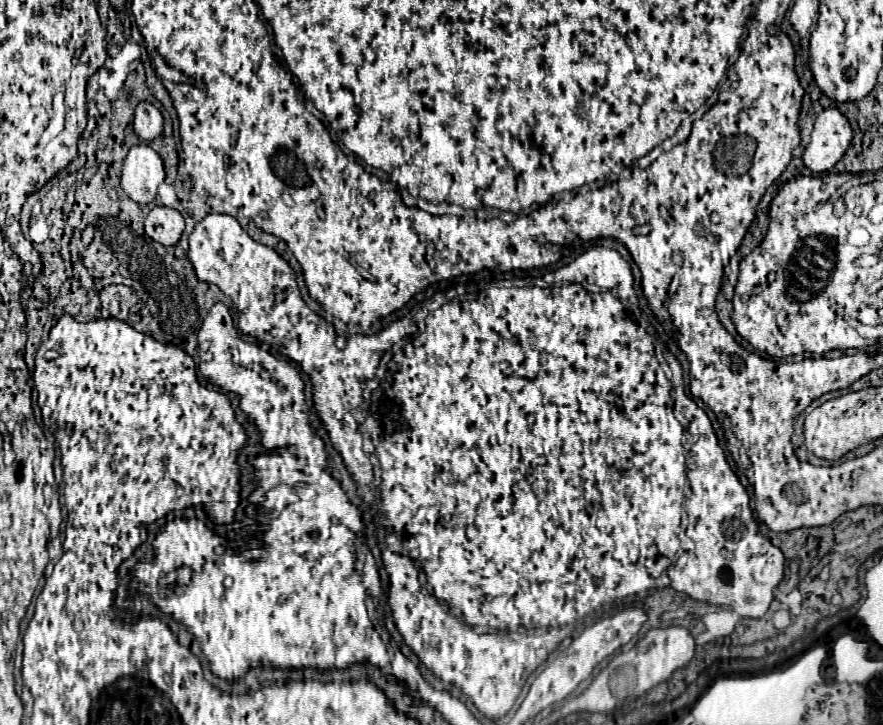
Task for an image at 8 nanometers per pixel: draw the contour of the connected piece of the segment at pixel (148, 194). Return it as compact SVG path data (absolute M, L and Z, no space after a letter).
M137 144L129 150L123 172L121 188L137 204L149 204L157 196L159 184L165 180L163 160L149 144Z

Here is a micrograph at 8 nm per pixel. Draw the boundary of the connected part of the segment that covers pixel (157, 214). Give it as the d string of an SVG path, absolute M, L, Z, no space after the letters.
M155 206L145 218L145 234L163 246L175 246L183 228L183 216L175 208Z

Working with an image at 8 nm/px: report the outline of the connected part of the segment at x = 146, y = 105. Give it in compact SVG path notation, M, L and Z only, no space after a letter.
M141 102L135 108L133 128L135 128L135 134L143 142L151 142L153 138L157 138L163 132L163 116L161 116L159 108L153 106L151 102Z

